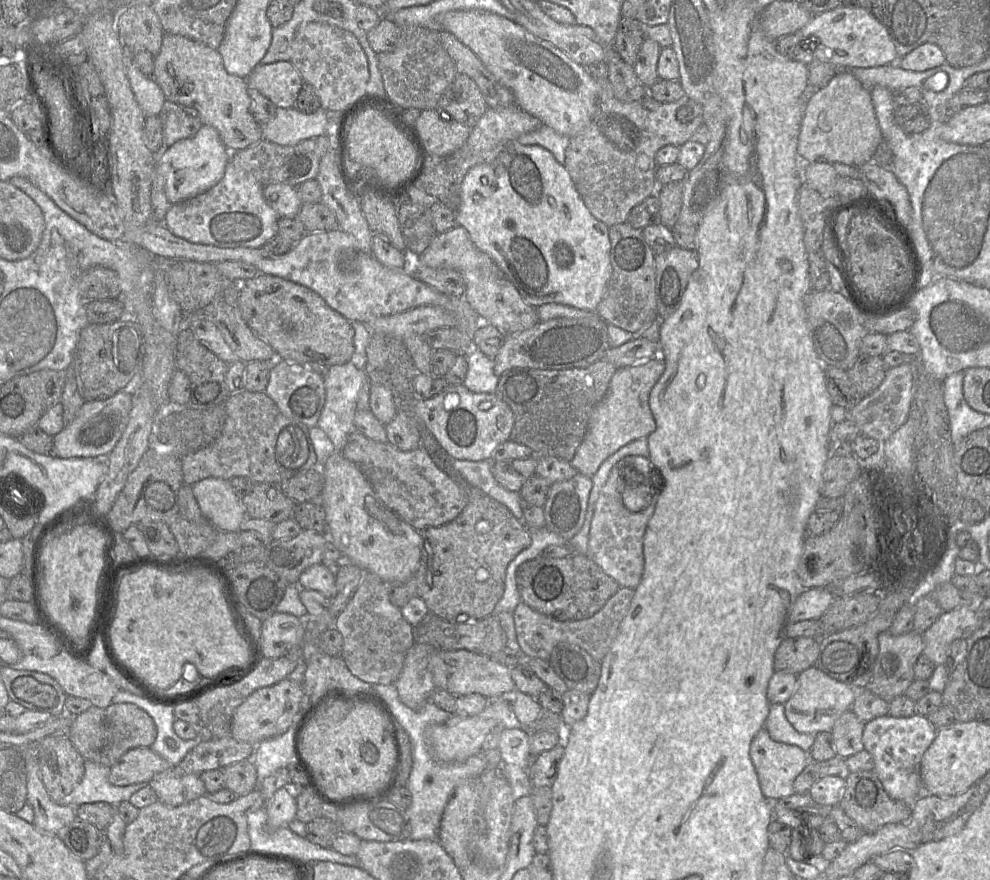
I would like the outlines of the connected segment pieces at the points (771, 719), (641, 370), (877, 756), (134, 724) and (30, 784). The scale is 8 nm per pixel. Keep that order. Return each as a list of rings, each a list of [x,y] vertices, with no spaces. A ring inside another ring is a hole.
[[[770,704],[769,714],[764,728],[775,742],[795,745],[808,753],[813,745],[815,735],[799,733],[785,716],[784,704]]]
[[[660,356],[616,369],[607,393],[592,410],[586,434],[570,461],[579,473],[591,478],[602,462],[619,448],[635,439],[647,438],[655,430],[649,394],[664,370],[665,362]]]
[[[918,714],[906,718],[885,715],[865,723],[862,736],[864,750],[872,755],[875,763],[873,771],[892,799],[912,807],[924,794],[920,763],[923,754],[935,739],[936,733],[927,717]]]
[[[131,703],[110,704],[104,710],[104,721],[106,743],[100,755],[91,760],[109,768],[130,749],[150,748],[157,736],[152,717]]]
[[[38,757],[25,759],[27,772],[27,802],[34,811],[36,828],[58,834],[76,819],[75,807],[59,805],[49,796],[40,773]]]

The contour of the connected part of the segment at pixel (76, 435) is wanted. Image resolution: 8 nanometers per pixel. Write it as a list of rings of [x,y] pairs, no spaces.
[[[121,390],[112,397],[85,401],[76,417],[53,436],[52,454],[60,458],[105,458],[121,438],[132,409],[132,394]]]

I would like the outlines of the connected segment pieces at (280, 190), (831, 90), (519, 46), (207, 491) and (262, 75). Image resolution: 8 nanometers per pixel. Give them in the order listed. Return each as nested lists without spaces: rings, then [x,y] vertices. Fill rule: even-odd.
[[[273,183],[265,186],[263,195],[266,202],[275,210],[279,217],[297,217],[303,204],[297,187],[283,183]]]
[[[838,73],[826,86],[808,95],[797,146],[802,161],[838,162],[861,167],[873,161],[875,151],[883,139],[870,89],[851,73]]]
[[[485,10],[449,11],[443,15],[442,29],[452,33],[465,46],[469,47],[479,57],[479,59],[482,61],[487,70],[491,74],[493,74],[494,77],[502,85],[507,87],[514,94],[516,104],[528,114],[538,118],[543,125],[554,129],[559,134],[565,135],[567,137],[573,137],[584,131],[591,123],[594,113],[596,111],[596,105],[598,101],[598,85],[596,83],[596,80],[590,74],[587,67],[571,60],[563,51],[554,46],[552,43],[535,36],[513,20],[507,19],[506,17]]]
[[[205,478],[192,485],[193,495],[207,519],[219,532],[237,532],[247,515],[230,480]]]
[[[291,61],[259,64],[246,79],[253,87],[267,97],[276,107],[295,106],[302,83],[302,76]]]

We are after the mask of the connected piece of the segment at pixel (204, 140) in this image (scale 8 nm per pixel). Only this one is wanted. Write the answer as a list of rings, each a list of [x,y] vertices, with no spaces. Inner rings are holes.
[[[203,124],[194,136],[165,147],[156,155],[156,172],[162,177],[169,202],[181,202],[214,187],[223,178],[230,157],[231,152],[222,142],[218,131],[208,124]]]

